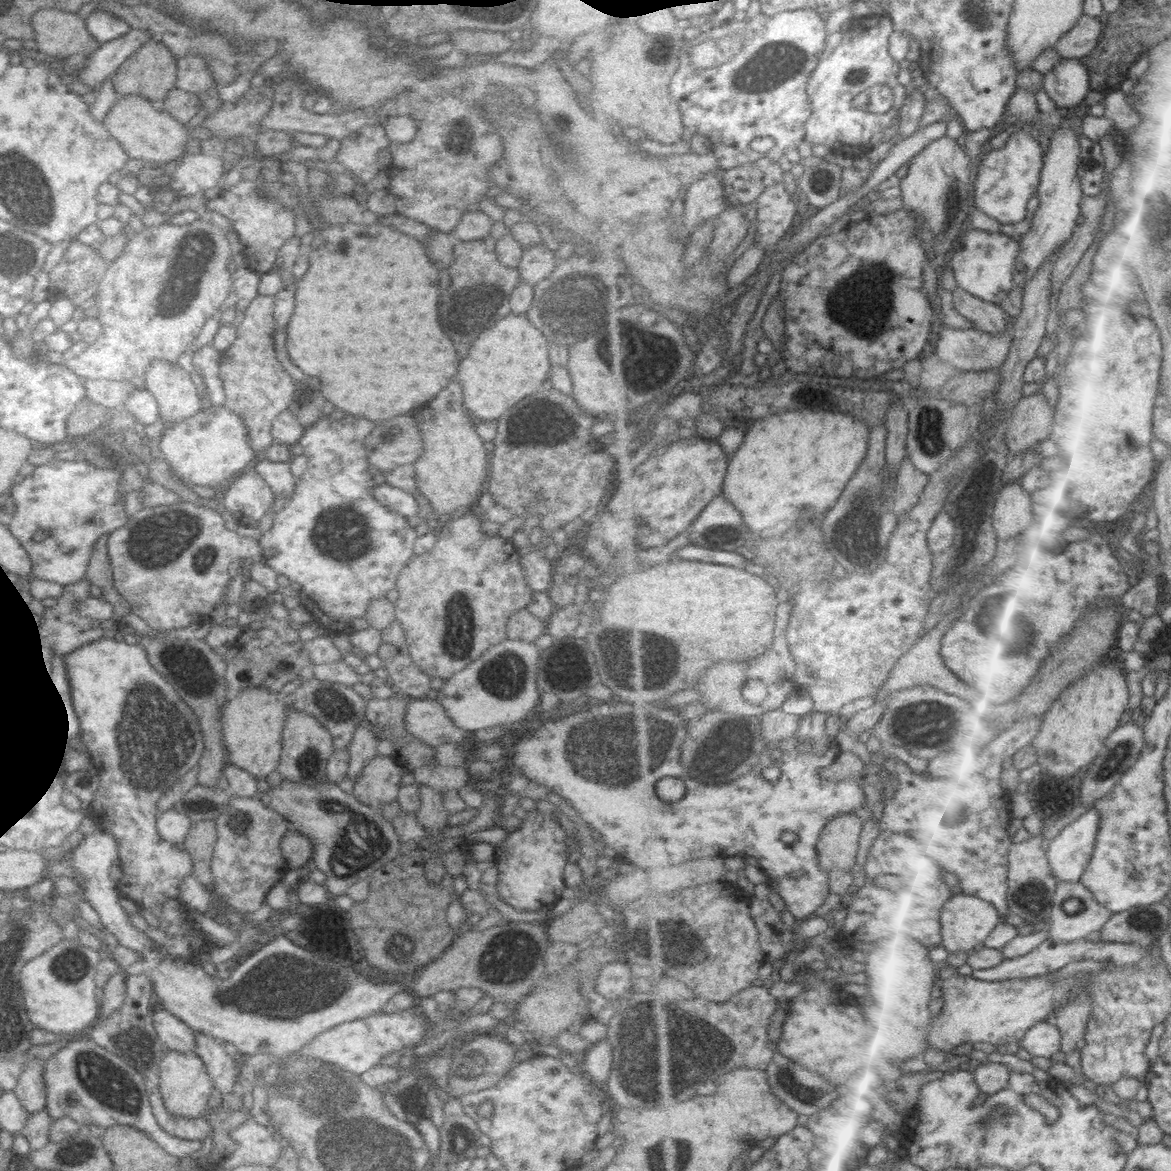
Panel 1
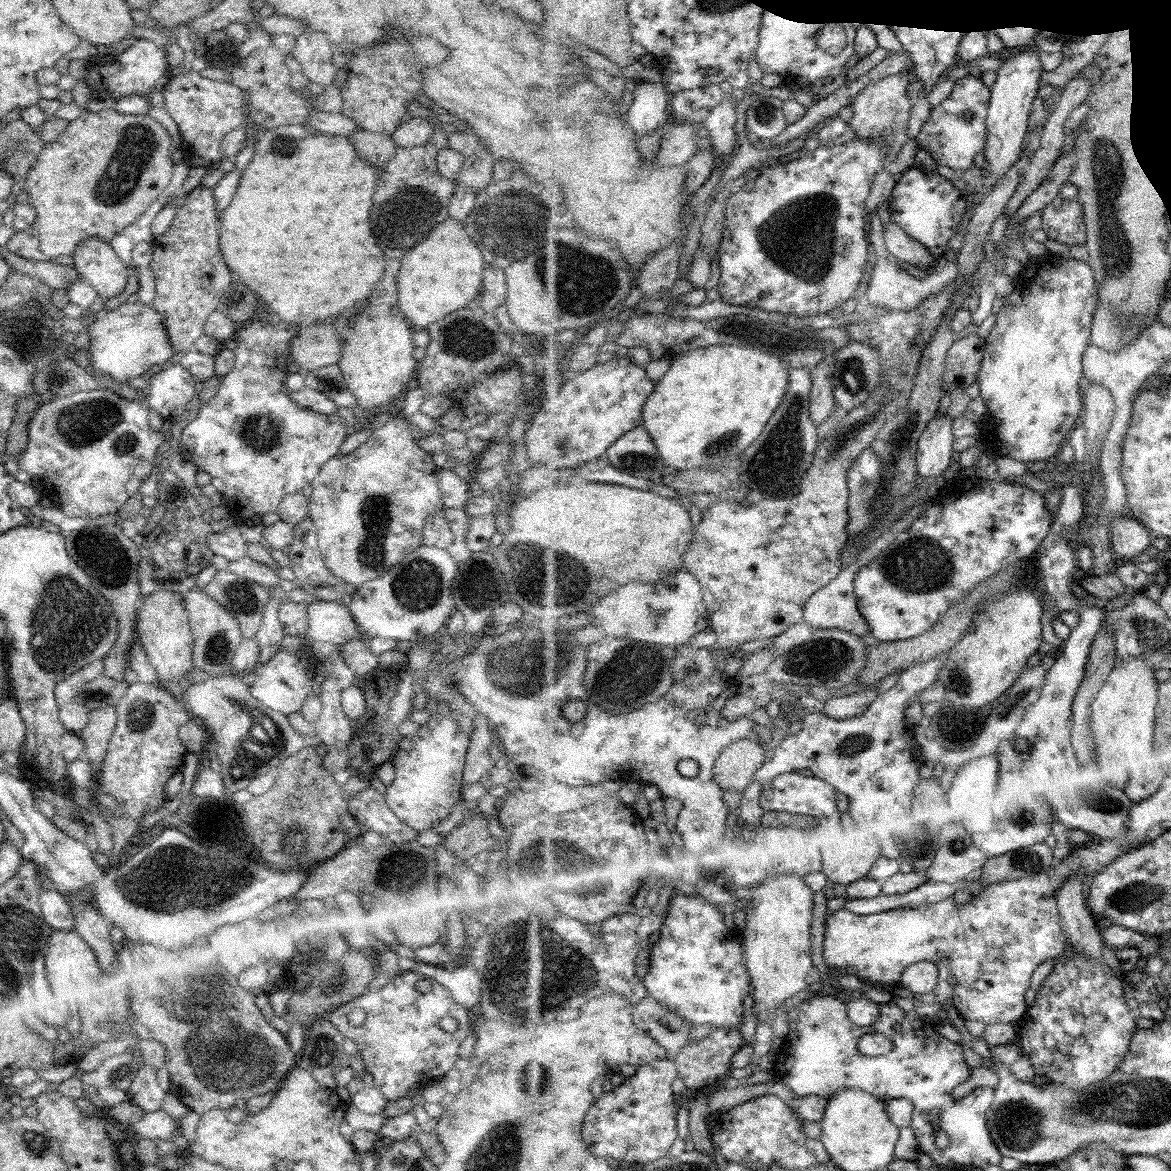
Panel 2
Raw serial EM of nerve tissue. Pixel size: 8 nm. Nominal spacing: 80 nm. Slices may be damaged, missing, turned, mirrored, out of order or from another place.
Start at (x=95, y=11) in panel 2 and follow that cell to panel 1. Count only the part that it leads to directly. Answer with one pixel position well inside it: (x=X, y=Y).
(x=146, y=134)

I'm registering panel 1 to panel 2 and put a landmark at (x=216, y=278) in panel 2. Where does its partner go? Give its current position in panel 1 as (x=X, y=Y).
(x=283, y=384)

